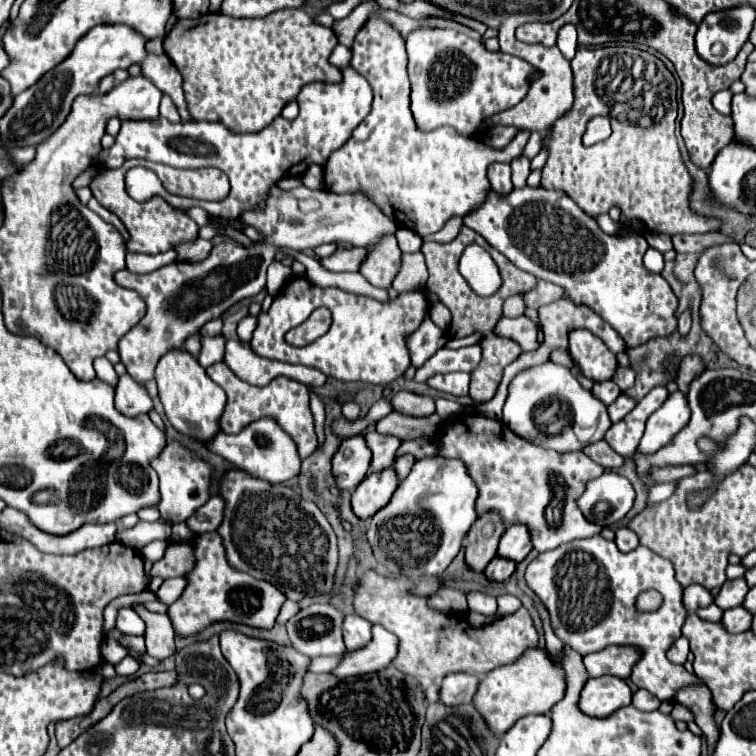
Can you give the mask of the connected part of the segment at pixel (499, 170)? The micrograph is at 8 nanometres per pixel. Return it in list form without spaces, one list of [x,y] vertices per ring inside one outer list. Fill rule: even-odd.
[[[491,164],[489,166],[489,182],[491,182],[491,188],[499,194],[507,194],[511,192],[513,184],[511,184],[511,166],[509,164]]]

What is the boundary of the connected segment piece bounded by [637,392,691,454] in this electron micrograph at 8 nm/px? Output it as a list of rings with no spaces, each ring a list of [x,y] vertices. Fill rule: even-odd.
[[[673,392],[659,410],[655,410],[645,426],[643,438],[637,446],[639,454],[655,454],[687,426],[687,420],[691,416],[687,398],[681,392]]]

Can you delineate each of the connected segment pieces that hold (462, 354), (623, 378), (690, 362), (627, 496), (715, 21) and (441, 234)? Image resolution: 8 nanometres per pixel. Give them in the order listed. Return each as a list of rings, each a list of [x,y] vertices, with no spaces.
[[[467,346],[467,348],[459,348],[459,350],[447,350],[441,348],[433,358],[429,358],[425,362],[423,368],[419,368],[415,372],[415,382],[423,382],[429,376],[433,376],[435,372],[471,372],[481,360],[481,348],[479,346]]]
[[[617,366],[615,376],[613,376],[613,382],[615,382],[621,390],[627,390],[627,388],[631,388],[631,386],[635,384],[635,376],[637,376],[637,372],[635,372],[631,366],[627,366],[627,368]]]
[[[687,354],[681,360],[681,368],[677,374],[677,386],[683,394],[687,394],[687,388],[691,384],[691,380],[695,380],[695,376],[701,376],[701,372],[705,370],[705,362],[701,360],[701,356],[697,354]]]
[[[603,472],[599,478],[595,478],[587,484],[585,494],[579,498],[579,508],[589,522],[595,522],[601,526],[611,526],[611,524],[619,522],[631,510],[633,502],[635,502],[635,490],[633,490],[631,482],[615,472]]]
[[[751,6],[707,14],[695,36],[699,56],[709,64],[731,62],[747,42],[753,22],[755,10]]]
[[[453,216],[451,220],[447,220],[447,224],[439,232],[435,232],[435,234],[423,238],[423,240],[431,240],[431,242],[451,242],[459,234],[461,224],[463,224],[463,220],[459,216]]]

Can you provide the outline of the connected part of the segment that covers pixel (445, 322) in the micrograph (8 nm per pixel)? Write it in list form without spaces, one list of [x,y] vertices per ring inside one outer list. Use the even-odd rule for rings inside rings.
[[[432,305],[429,309],[429,318],[441,330],[447,330],[449,328],[449,322],[451,322],[451,312],[445,305]]]

